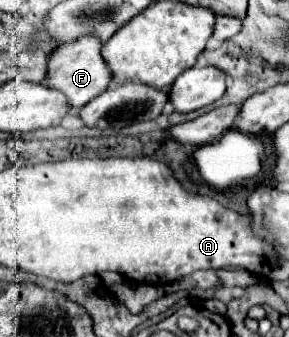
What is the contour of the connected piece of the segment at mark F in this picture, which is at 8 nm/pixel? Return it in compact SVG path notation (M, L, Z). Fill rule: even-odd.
M85 36L85 38L79 38L71 44L59 46L49 56L47 76L45 76L43 84L47 88L55 88L57 92L63 92L67 96L69 108L75 108L75 112L79 108L83 108L83 104L87 104L87 100L93 100L95 96L99 96L111 82L111 72L101 58L101 46L103 44L99 40Z

